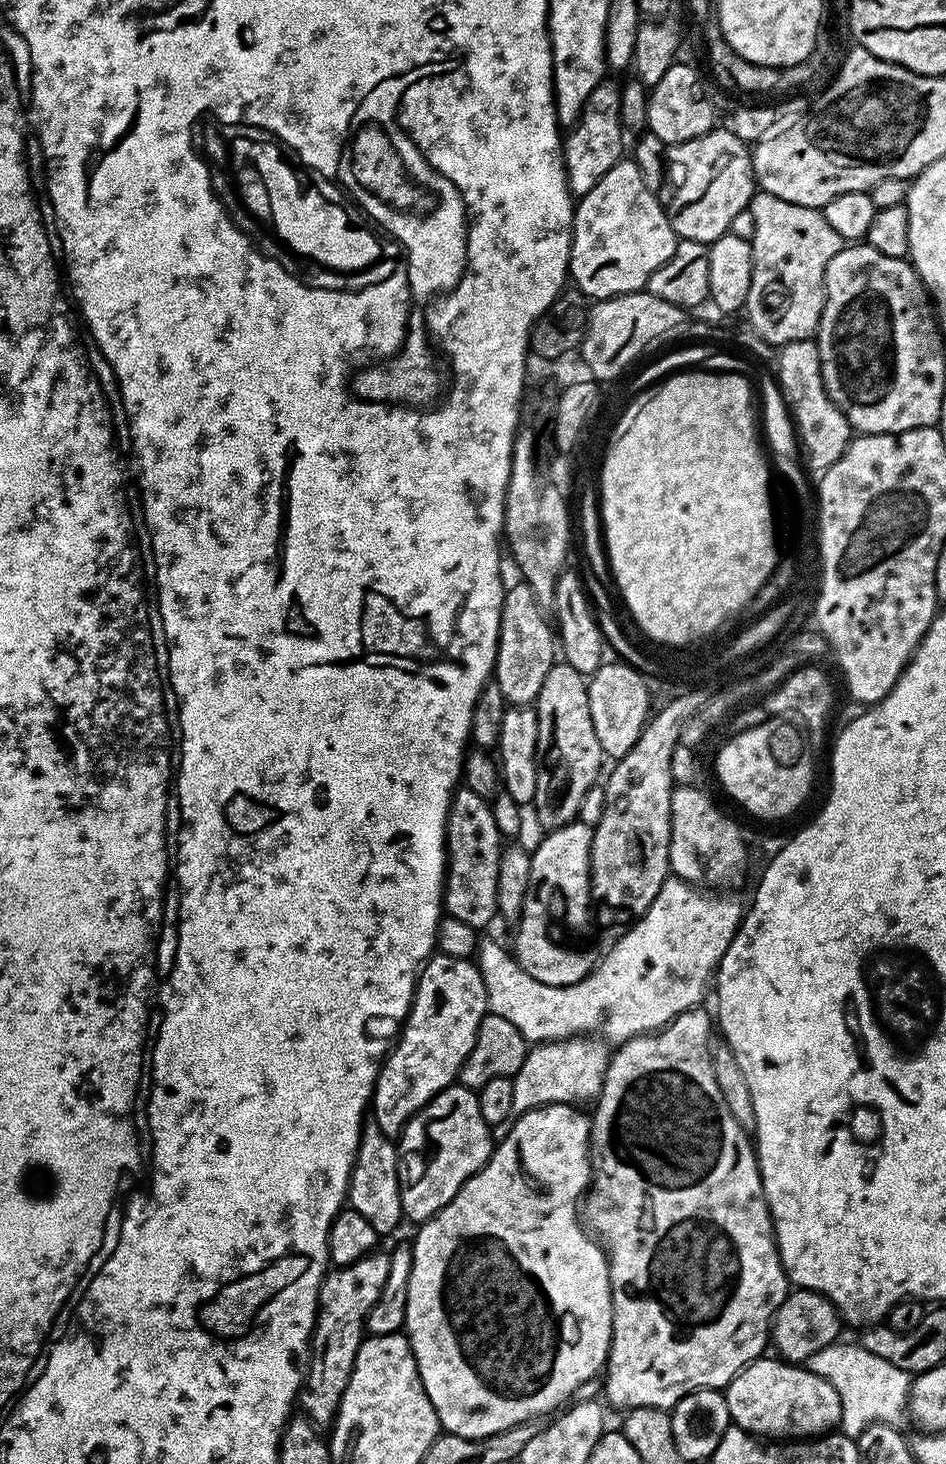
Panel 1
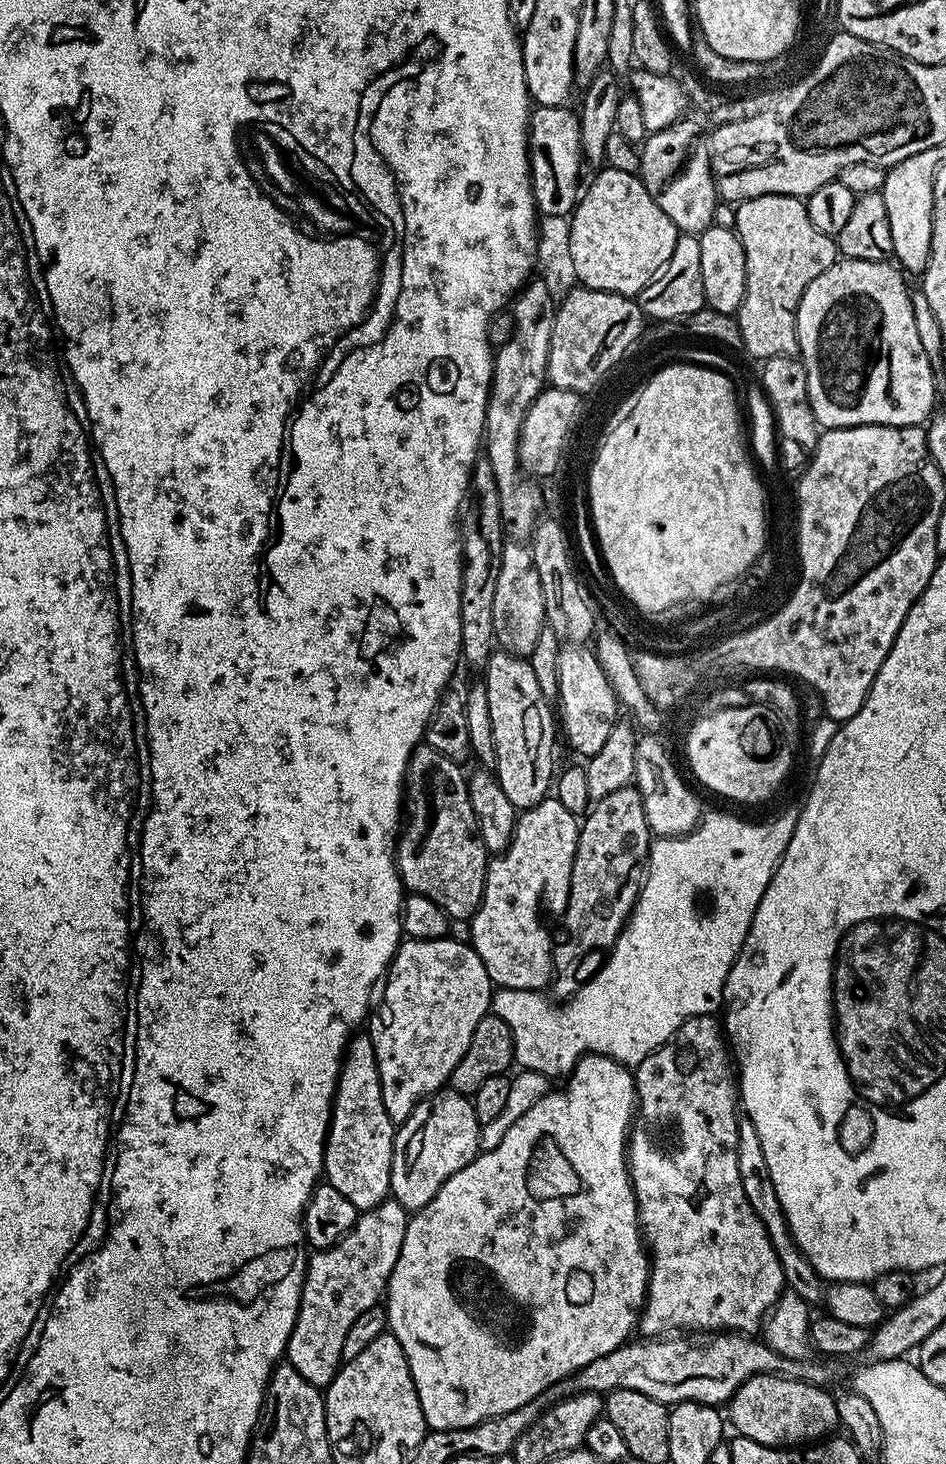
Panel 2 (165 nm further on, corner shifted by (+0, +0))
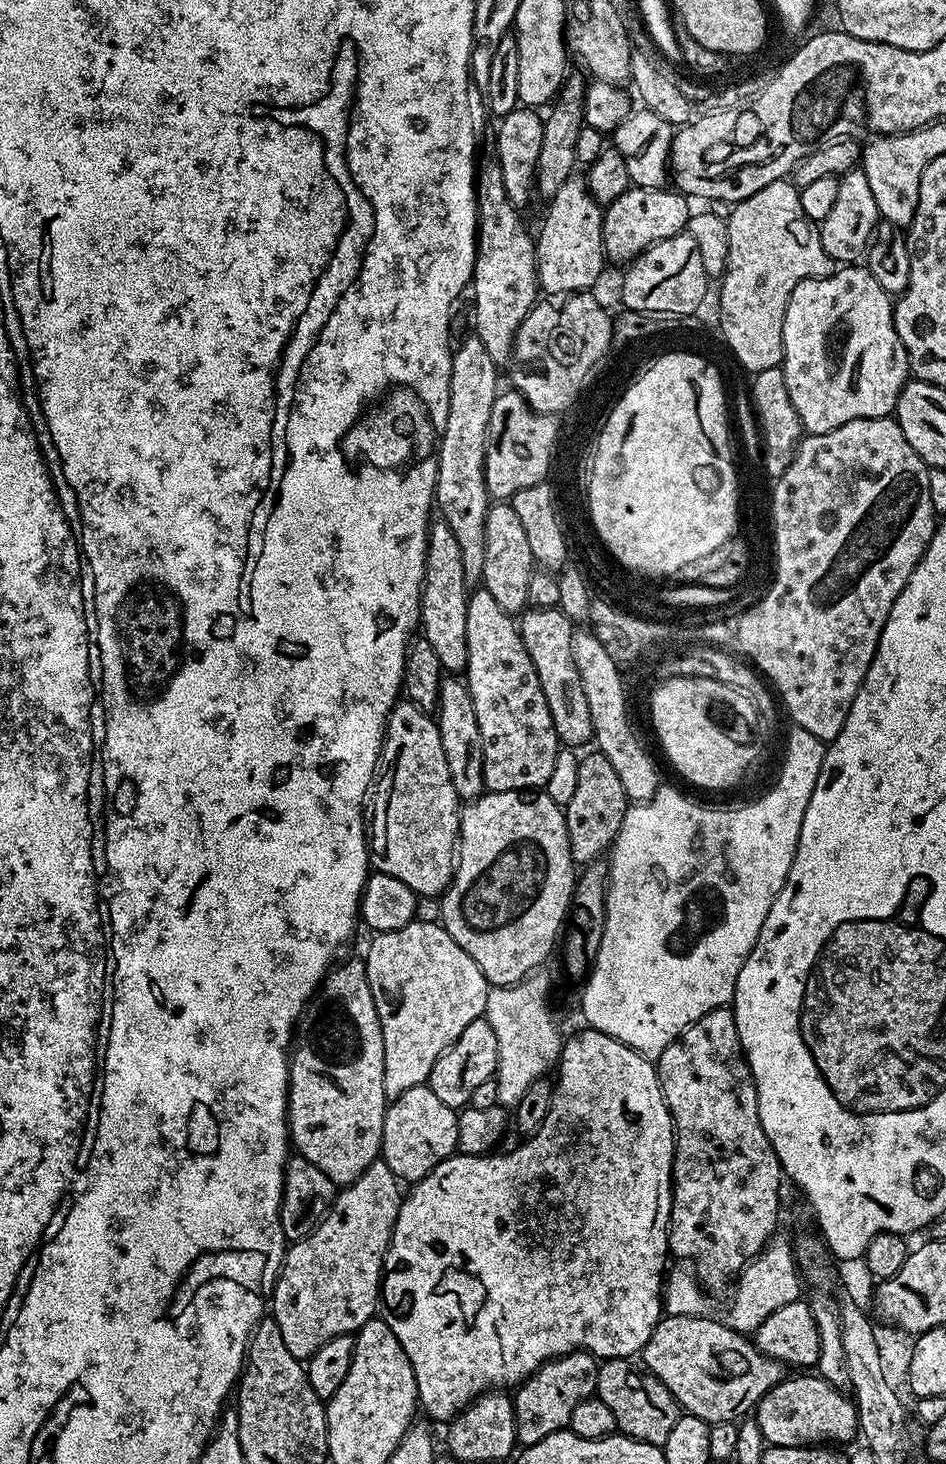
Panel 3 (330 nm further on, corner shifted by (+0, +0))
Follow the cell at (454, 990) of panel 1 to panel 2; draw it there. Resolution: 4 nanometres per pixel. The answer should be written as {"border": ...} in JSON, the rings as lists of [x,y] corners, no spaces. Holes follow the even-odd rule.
{"border":[[[445,938],[442,940],[414,940],[405,939],[400,947],[396,950],[396,957],[392,959],[386,973],[386,979],[383,981],[384,988],[384,1004],[388,1007],[388,1024],[376,1024],[370,1029],[372,1037],[372,1045],[374,1046],[374,1054],[378,1062],[378,1074],[382,1082],[382,1106],[386,1106],[386,1114],[390,1114],[392,1123],[399,1126],[406,1122],[406,1118],[410,1118],[410,1114],[415,1110],[423,1100],[441,1091],[451,1081],[454,1066],[458,1066],[458,1062],[462,1062],[462,1054],[466,1054],[466,1046],[470,1046],[470,1038],[474,1034],[474,1026],[478,1026],[478,1022],[484,1016],[489,1015],[492,1006],[492,993],[494,985],[490,974],[486,974],[486,966],[482,962],[482,958],[478,958],[475,948],[471,943],[465,942],[459,938]]]}

